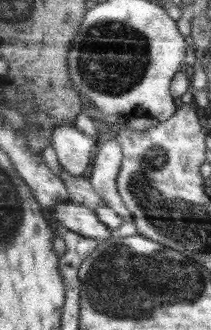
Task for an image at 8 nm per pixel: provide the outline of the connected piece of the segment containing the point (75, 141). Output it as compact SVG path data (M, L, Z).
M61 122L53 128L50 142L63 170L72 176L82 177L96 139L76 129L74 124Z

